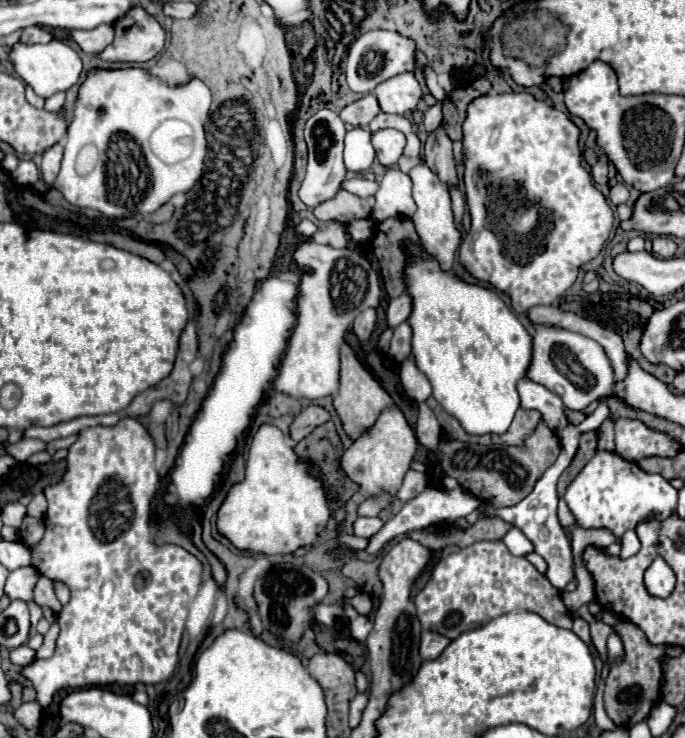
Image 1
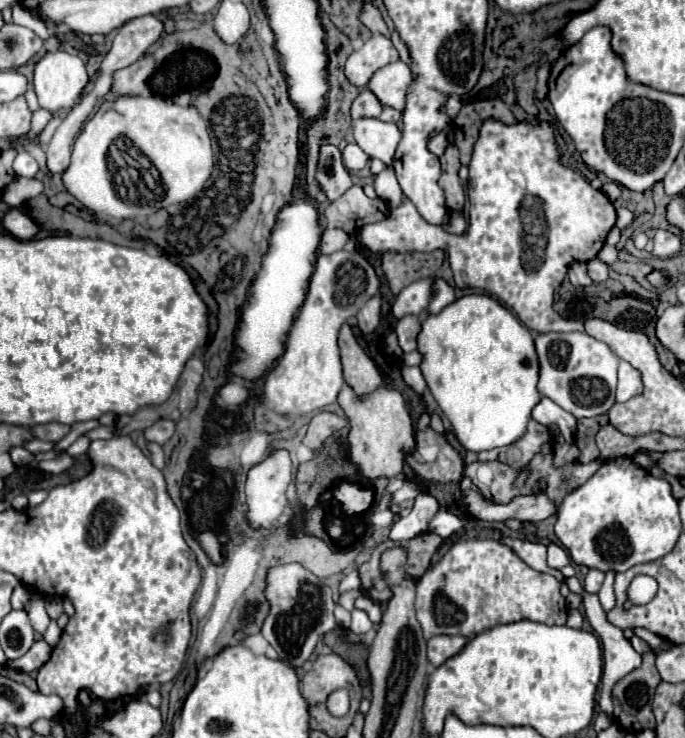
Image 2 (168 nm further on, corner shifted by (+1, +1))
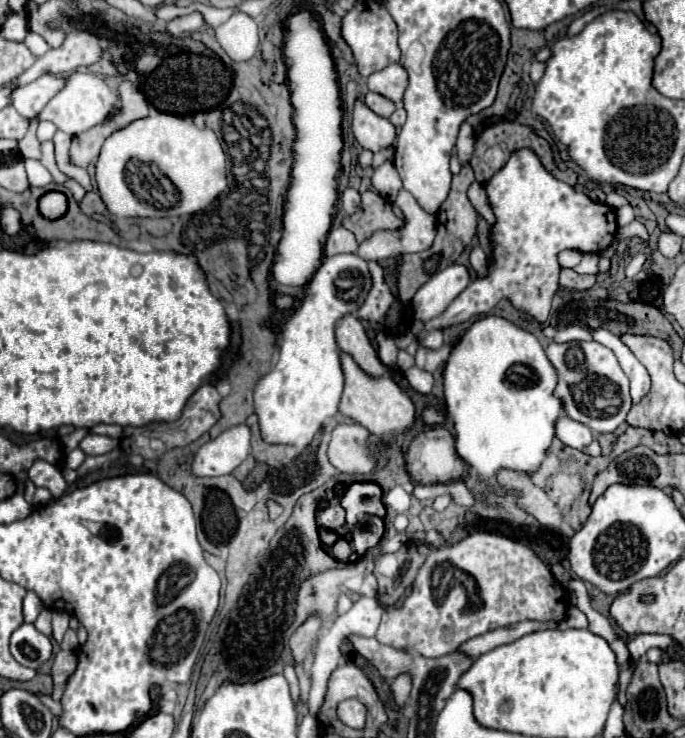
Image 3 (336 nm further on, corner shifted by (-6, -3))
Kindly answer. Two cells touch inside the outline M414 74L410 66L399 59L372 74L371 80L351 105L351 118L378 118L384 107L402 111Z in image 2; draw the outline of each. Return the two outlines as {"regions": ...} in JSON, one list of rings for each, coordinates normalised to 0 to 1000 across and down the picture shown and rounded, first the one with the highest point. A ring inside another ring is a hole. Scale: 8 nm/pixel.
{"regions":[[[[582,80],[543,100],[534,119],[550,130],[558,144],[587,150],[603,108],[599,89]]],[[[533,118],[520,131],[511,146],[511,157],[517,164],[527,160],[552,160],[556,156],[561,144],[542,122]]]]}

